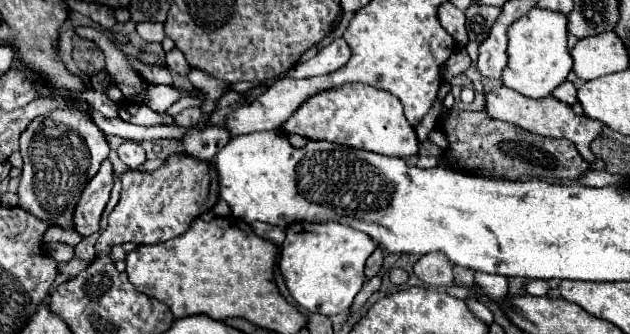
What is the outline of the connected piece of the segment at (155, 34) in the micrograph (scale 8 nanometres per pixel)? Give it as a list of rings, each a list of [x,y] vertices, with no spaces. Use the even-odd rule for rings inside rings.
[[[138,23],[136,31],[144,41],[158,41],[160,43],[166,37],[162,23]]]

